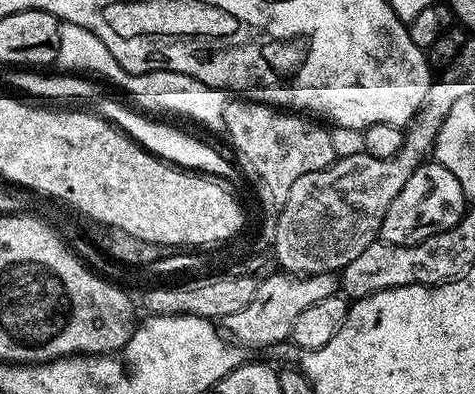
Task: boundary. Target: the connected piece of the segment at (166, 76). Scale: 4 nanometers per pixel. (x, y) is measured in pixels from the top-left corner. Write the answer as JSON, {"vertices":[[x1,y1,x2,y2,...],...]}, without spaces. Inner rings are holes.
{"vertices":[[61,22,60,47,56,62,64,72,87,72,89,75,97,74,100,78,109,78,116,86,121,86,134,101,137,107,148,110,165,110,168,114,181,114,184,118,193,118,204,126,209,126,217,132,224,128,224,109,230,101,229,95,223,90,215,90,213,86,202,84,185,74,175,74,169,70,155,70,153,74,128,74,110,56,106,44,94,36,94,32,86,32,86,28,78,28,78,24]]}

